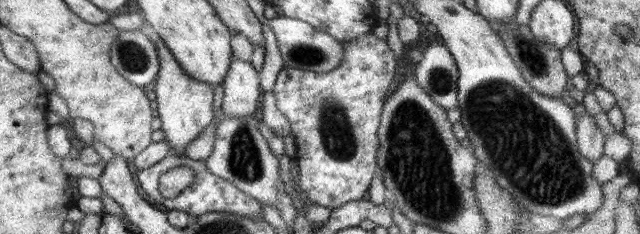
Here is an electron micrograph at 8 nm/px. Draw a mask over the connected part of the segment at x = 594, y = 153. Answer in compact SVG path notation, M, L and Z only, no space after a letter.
M582 113L576 120L577 148L590 163L603 155L604 134L594 124L592 115Z

